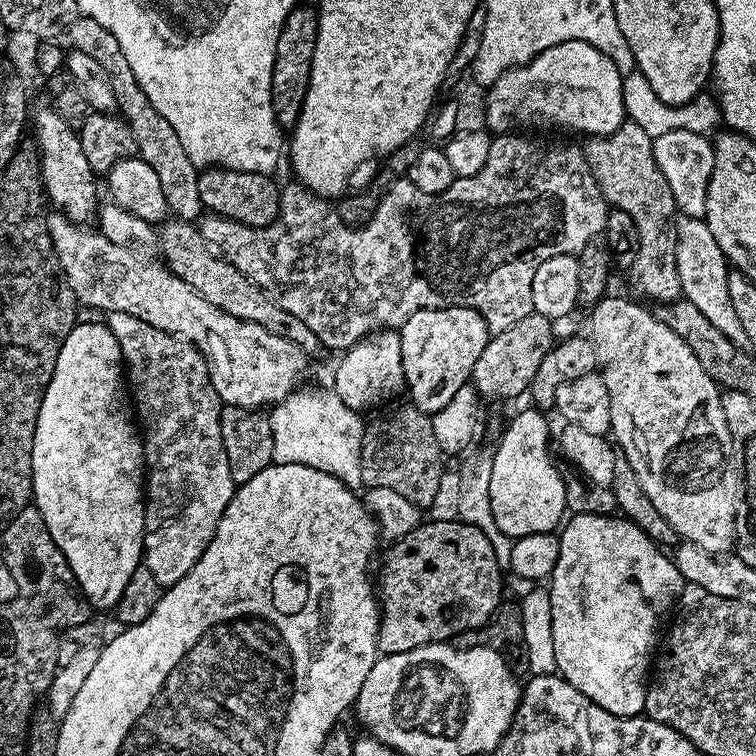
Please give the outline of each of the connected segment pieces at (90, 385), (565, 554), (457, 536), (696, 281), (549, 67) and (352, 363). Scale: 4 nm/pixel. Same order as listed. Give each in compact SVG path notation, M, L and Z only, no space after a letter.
M78 322L70 330L66 342L62 342L62 350L58 354L58 362L54 366L54 374L48 383L46 394L42 398L42 406L36 423L34 434L34 450L32 451L32 500L34 506L42 514L46 526L50 530L50 538L64 552L66 562L74 574L84 597L93 609L115 609L122 598L122 590L126 590L126 582L130 582L130 574L141 567L144 554L144 501L146 499L146 461L144 458L144 441L138 431L138 420L134 415L134 405L126 387L126 376L122 371L124 359L118 346L118 338L109 330L107 323L84 324Z
M572 514L567 517L566 523L559 529L560 549L558 550L558 562L554 566L550 583L547 585L550 594L550 614L552 615L552 629L554 630L554 658L556 659L556 672L563 676L574 690L578 690L590 702L602 706L615 716L638 716L645 711L644 703L647 698L648 685L650 683L650 669L654 664L654 653L658 648L656 635L660 632L660 619L664 615L671 613L677 607L680 594L686 583L684 575L678 570L675 559L668 556L663 547L654 543L643 532L637 524L632 523L627 518L621 518L619 515L599 516L598 514Z
M459 518L421 522L410 534L391 545L380 564L378 599L380 629L378 649L383 655L402 654L427 644L450 642L458 634L482 628L491 621L501 607L500 579L494 546L486 534L474 525L464 524Z
M680 216L675 221L676 234L676 273L680 279L680 290L683 299L689 300L722 330L730 342L747 349L748 339L742 331L742 322L738 322L738 314L734 314L734 306L730 306L728 297L728 274L730 265L724 252L714 242L714 234L710 234L710 226L706 221L689 216Z
M562 42L558 46L550 46L550 50L546 50L542 54L538 54L530 62L526 62L517 68L511 68L506 74L498 77L492 85L487 89L486 99L486 128L492 134L516 134L521 130L532 130L528 128L544 128L549 124L552 128L565 128L568 132L585 132L585 137L608 136L623 124L626 119L626 113L623 104L623 80L624 76L618 70L618 66L614 66L614 62L606 55L602 54L594 46L590 46L586 42Z
M383 329L373 333L347 349L341 356L343 358L336 368L332 388L344 405L359 412L366 412L366 409L374 408L405 391L407 384L405 382L405 371L402 369L401 340L397 331Z

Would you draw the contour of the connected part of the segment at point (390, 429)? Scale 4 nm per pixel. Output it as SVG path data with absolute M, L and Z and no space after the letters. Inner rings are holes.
M414 406L407 407L396 408L377 420L367 421L360 451L360 482L364 486L386 486L398 490L398 494L408 502L414 502L416 508L427 510L440 492L446 453L438 446L438 438L434 438L432 416Z

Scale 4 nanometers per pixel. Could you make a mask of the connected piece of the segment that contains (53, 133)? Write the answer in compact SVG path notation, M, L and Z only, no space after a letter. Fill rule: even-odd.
M52 106L40 108L37 112L35 109L30 116L30 128L36 131L34 147L40 157L40 180L45 197L51 205L53 202L59 215L67 216L73 224L84 226L95 221L98 216L95 180L98 180L98 176L90 162L86 162L86 154L82 154L79 131L69 121L62 119Z

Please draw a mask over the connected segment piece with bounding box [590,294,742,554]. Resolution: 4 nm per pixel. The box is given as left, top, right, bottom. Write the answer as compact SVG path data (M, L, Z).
M605 295L604 299L597 300L592 312L592 332L590 339L596 347L596 363L602 369L606 388L610 390L610 420L612 422L611 435L616 436L615 443L619 451L626 454L630 466L634 466L634 474L638 474L638 482L642 482L642 490L650 494L650 502L654 502L658 514L674 526L677 537L683 538L687 543L702 546L702 550L713 554L728 554L733 551L736 542L736 501L742 491L742 477L734 467L734 453L732 450L732 435L730 426L726 426L726 414L722 414L720 401L721 389L712 380L710 374L703 369L702 363L694 356L694 350L686 344L669 326L664 325L651 311L644 309L643 303L635 299L623 300L620 296Z

